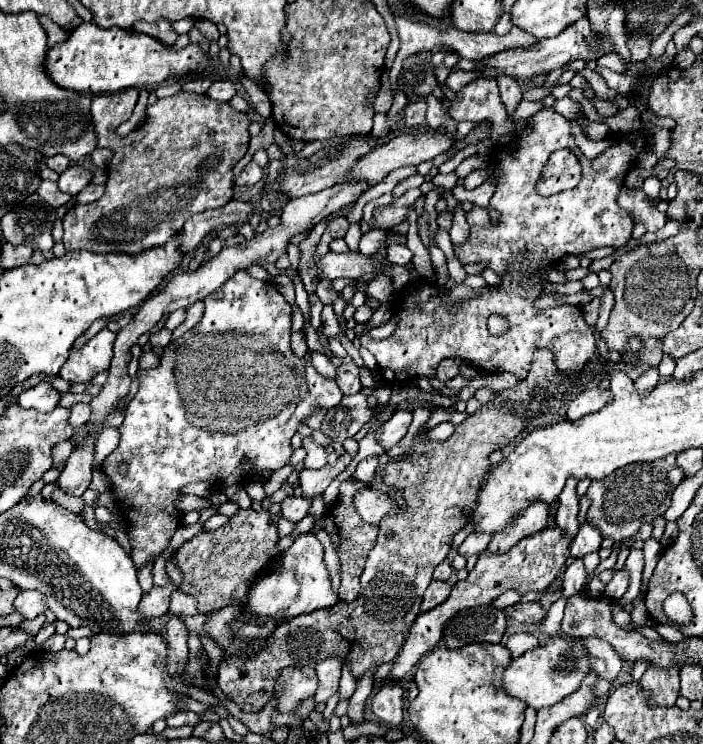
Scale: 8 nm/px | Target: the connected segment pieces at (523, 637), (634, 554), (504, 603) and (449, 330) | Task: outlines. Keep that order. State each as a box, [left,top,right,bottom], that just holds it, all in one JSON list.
[[505,634,539,658],[617,548,643,609],[495,590,521,608],[359,108,647,382]]

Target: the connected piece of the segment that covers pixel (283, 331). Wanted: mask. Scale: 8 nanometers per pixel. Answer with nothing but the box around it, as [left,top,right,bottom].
[101,272,343,568]

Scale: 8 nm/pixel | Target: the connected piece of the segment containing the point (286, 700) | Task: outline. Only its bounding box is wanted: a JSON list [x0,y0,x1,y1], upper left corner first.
[275,668,317,712]

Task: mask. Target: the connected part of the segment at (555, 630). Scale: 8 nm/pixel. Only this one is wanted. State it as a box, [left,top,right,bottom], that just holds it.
[539,598,567,638]

